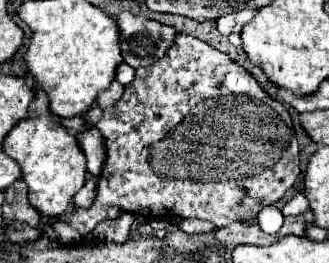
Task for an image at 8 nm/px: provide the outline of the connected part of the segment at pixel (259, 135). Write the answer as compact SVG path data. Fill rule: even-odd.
M178 32L172 46L166 50L166 54L160 60L156 60L148 68L136 70L136 78L132 80L132 84L128 84L124 88L122 98L114 106L102 110L102 118L96 124L96 128L102 132L104 146L106 146L104 168L98 176L100 194L96 194L96 200L88 210L68 210L68 214L66 214L66 222L70 226L74 226L82 236L90 234L96 228L96 224L108 216L110 206L118 206L124 212L132 212L136 216L146 216L146 218L164 218L164 220L166 218L184 218L184 216L198 218L198 220L206 220L206 222L214 224L216 228L224 228L224 226L238 222L238 220L256 220L256 214L260 212L260 208L278 202L284 196L284 192L288 188L292 188L292 184L296 182L296 178L300 174L298 140L294 134L292 118L290 118L288 110L284 108L284 104L272 100L260 88L260 84L250 76L250 72L246 72L240 64L232 62L228 54L222 54L220 50L204 44L202 40L198 40L186 32Z

